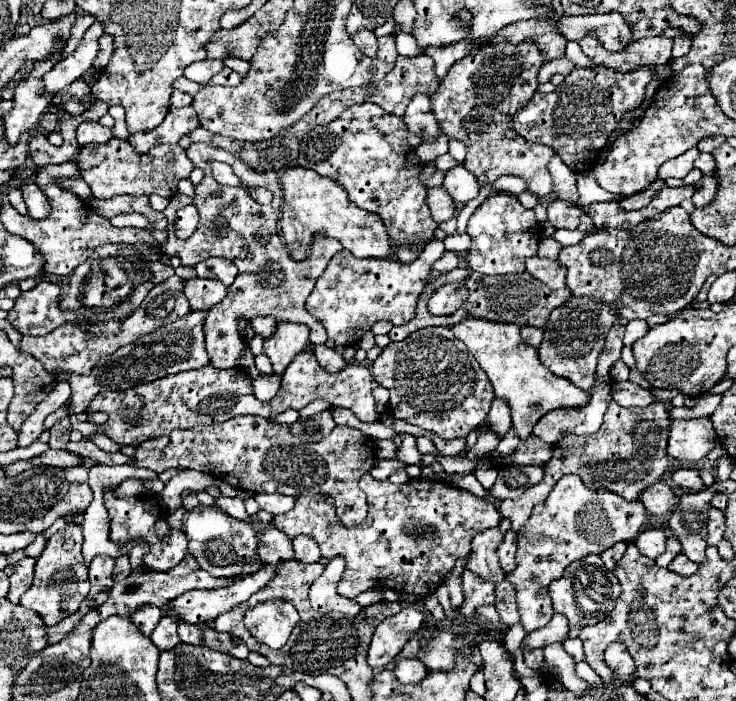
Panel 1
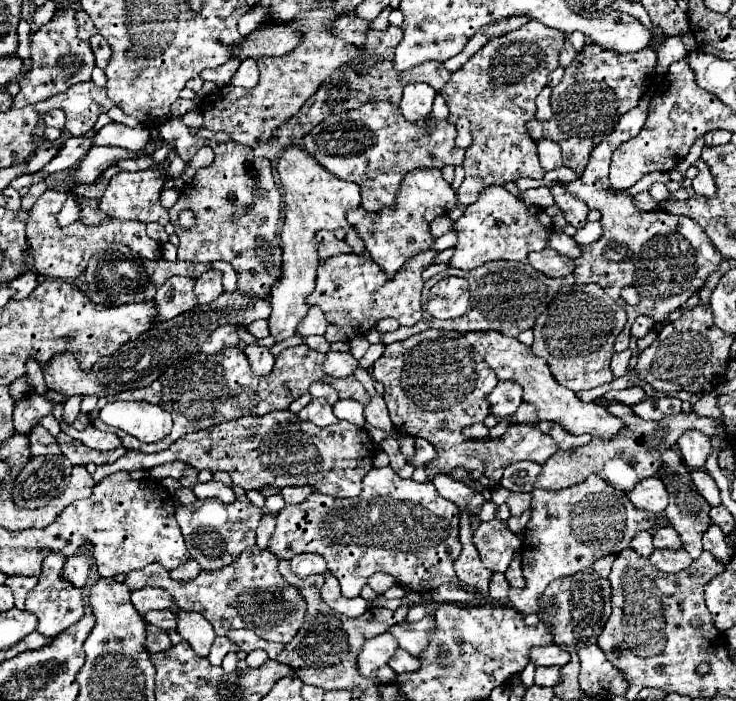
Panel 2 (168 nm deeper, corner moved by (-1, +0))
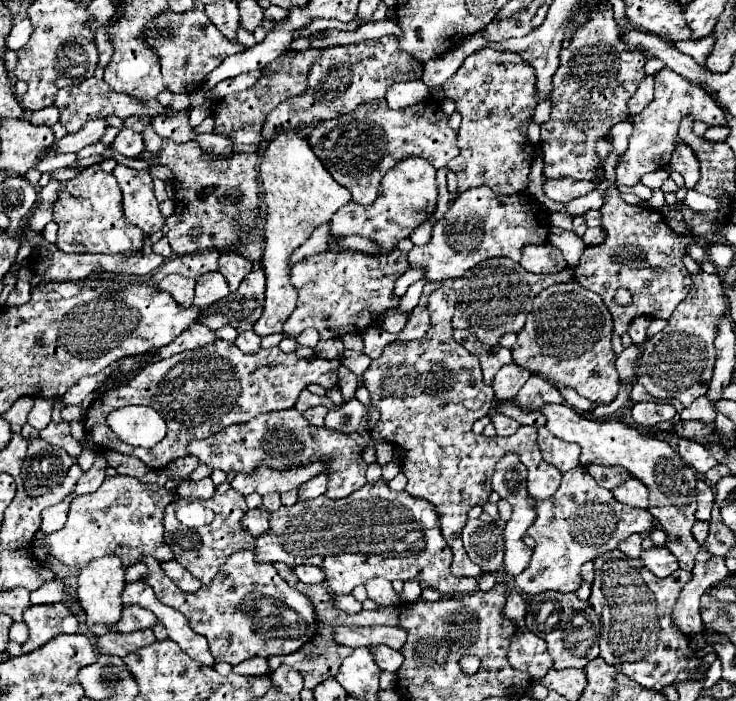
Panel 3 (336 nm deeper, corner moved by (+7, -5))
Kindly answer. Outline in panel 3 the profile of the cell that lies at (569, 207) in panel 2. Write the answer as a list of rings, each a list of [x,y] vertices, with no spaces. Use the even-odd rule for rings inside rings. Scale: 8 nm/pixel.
[[[561,178],[561,180],[545,180],[543,184],[543,192],[547,198],[561,202],[561,204],[569,204],[573,198],[583,196],[587,192],[591,192],[595,186],[591,186],[591,182],[577,182],[577,180],[569,180],[569,178]]]

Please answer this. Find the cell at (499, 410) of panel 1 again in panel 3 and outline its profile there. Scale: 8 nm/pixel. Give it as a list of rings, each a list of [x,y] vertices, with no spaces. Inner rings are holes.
[[[515,362],[509,366],[503,366],[503,370],[499,370],[499,374],[493,380],[493,392],[495,392],[495,402],[503,404],[503,402],[511,402],[515,398],[515,394],[519,392],[519,388],[527,382],[531,374],[527,370],[523,370],[521,366],[517,366]]]

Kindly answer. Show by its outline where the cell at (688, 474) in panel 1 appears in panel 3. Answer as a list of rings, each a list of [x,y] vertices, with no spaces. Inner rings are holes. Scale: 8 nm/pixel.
[[[699,480],[697,482],[697,514],[695,514],[697,520],[709,520],[711,518],[713,500],[715,500],[713,488],[705,480]]]

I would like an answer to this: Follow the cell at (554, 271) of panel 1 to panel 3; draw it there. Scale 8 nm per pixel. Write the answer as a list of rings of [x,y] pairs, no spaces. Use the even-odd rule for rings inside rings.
[[[551,244],[525,246],[523,258],[519,264],[527,272],[533,272],[533,274],[555,274],[555,272],[561,272],[563,268],[567,268],[563,254]]]

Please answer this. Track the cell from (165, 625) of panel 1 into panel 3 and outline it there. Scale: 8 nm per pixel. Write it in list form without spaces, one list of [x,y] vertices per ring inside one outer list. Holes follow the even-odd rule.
[[[137,630],[137,632],[129,632],[129,634],[121,634],[121,632],[111,632],[105,634],[103,638],[99,638],[95,642],[95,648],[101,654],[115,654],[115,656],[127,656],[139,648],[151,646],[155,642],[155,634],[153,630]]]

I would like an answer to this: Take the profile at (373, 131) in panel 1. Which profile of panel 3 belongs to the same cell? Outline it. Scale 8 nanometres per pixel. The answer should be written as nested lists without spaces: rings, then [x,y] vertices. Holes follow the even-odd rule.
[[[431,98],[403,110],[389,108],[385,100],[367,102],[347,116],[319,122],[307,140],[329,174],[351,190],[353,202],[363,206],[375,202],[383,176],[401,160],[419,156],[431,166],[443,168],[449,160],[459,156],[457,134],[447,126],[447,116],[433,116]]]

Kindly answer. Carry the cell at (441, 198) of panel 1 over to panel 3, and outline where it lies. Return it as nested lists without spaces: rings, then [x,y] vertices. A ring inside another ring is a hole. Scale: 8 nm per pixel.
[[[405,158],[389,170],[379,186],[379,196],[371,206],[359,206],[349,202],[343,206],[331,222],[331,234],[337,238],[345,236],[367,236],[377,246],[379,252],[375,256],[385,256],[397,248],[397,244],[403,238],[409,238],[409,234],[423,222],[427,222],[435,212],[437,202],[437,186],[435,186],[435,168],[423,160],[423,158]]]

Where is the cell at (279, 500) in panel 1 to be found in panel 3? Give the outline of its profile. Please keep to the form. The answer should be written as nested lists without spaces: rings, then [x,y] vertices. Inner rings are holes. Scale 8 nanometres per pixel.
[[[317,474],[315,478],[307,480],[303,486],[299,486],[299,502],[303,500],[311,500],[311,498],[317,498],[321,494],[325,494],[327,490],[327,474]]]

